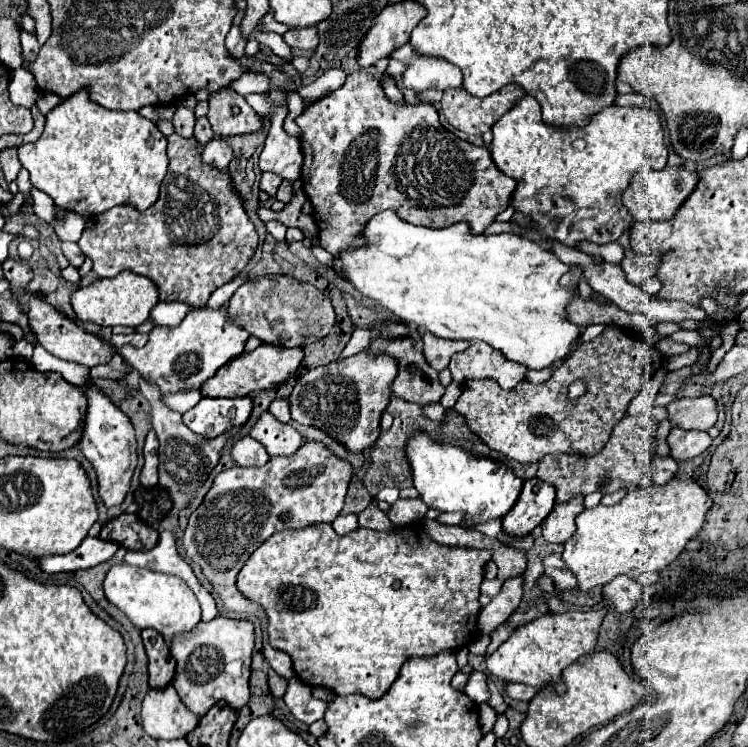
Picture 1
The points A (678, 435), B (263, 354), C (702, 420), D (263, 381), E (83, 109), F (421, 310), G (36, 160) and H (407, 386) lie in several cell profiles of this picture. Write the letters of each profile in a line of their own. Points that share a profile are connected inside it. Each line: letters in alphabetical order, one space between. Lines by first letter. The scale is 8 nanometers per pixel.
A
B D
C
E G
F
H

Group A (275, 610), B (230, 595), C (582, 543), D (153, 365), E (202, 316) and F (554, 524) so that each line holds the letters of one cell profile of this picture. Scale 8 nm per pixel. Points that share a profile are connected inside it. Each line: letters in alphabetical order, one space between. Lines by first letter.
A
B
C
D E
F

